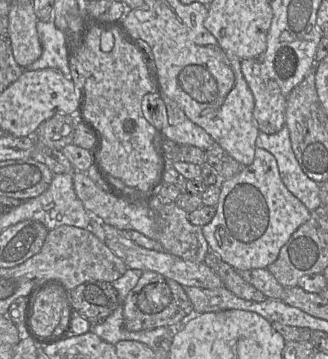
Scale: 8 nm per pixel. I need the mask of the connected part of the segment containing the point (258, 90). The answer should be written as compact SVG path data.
M261 58L241 60L241 72L254 97L253 117L259 131L279 132L285 126L287 97L268 79Z

